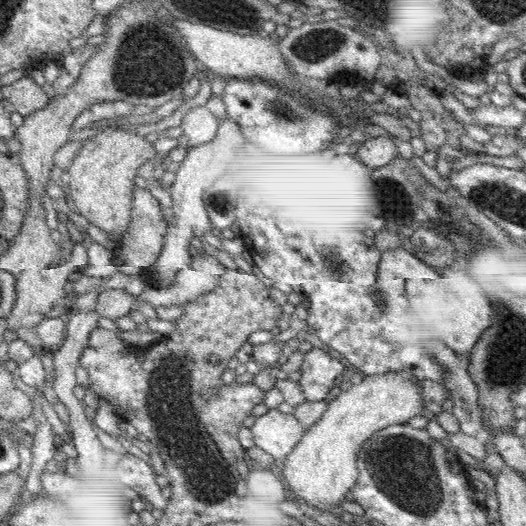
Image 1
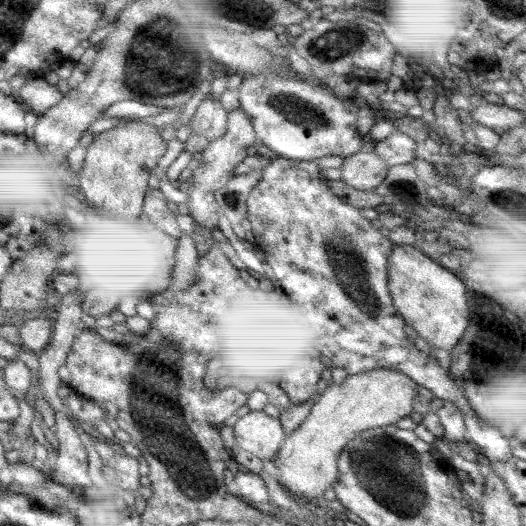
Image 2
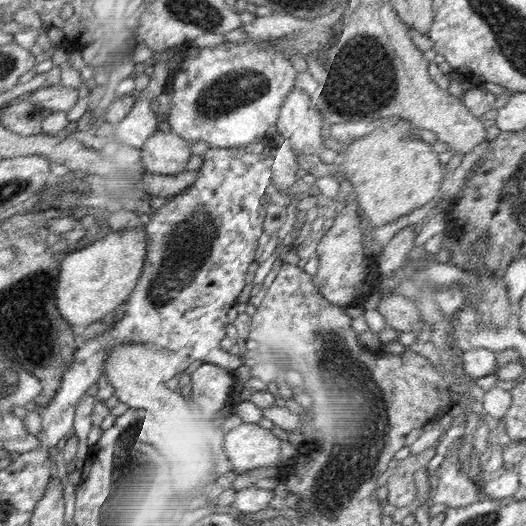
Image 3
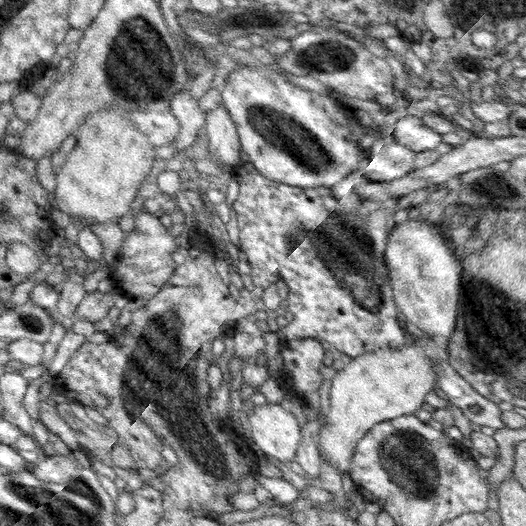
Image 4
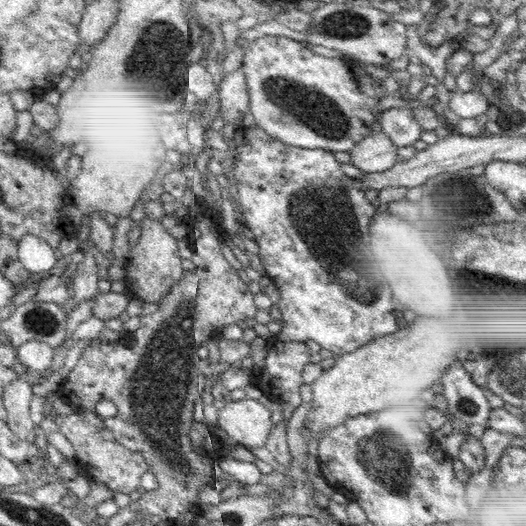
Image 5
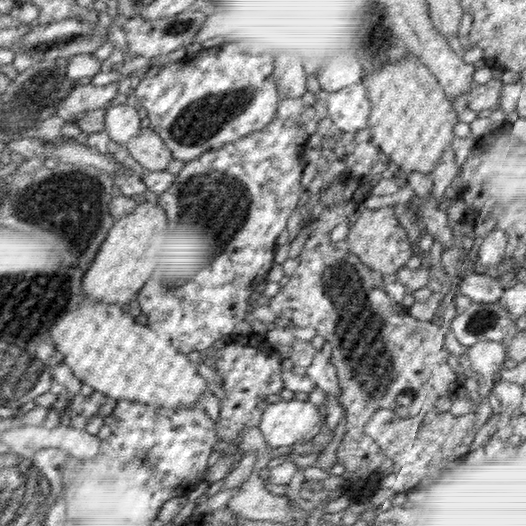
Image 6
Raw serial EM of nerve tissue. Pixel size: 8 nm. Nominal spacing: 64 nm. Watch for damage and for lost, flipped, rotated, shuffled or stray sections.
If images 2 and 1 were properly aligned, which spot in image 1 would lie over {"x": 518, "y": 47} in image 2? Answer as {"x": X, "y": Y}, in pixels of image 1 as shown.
{"x": 503, "y": 47}

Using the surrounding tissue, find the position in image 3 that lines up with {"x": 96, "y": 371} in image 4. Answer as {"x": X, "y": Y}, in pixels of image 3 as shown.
{"x": 408, "y": 385}

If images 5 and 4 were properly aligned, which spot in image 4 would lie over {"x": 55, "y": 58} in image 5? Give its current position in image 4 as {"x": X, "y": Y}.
{"x": 40, "y": 49}

